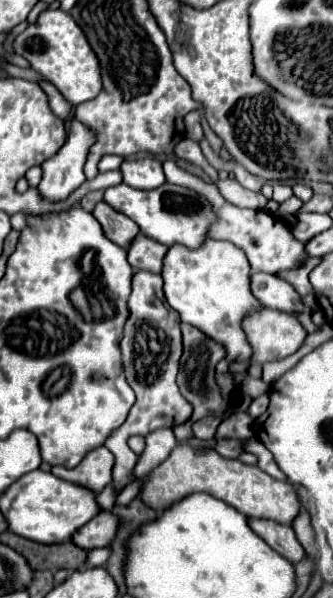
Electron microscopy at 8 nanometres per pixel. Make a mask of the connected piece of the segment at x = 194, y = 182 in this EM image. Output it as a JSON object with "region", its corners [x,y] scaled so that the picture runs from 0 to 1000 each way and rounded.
{"region":[[[495,268],[489,271],[489,288],[495,288],[495,298],[502,298],[508,308],[538,308],[538,311],[574,314],[580,321],[598,321],[604,328],[616,328],[616,334],[634,338],[652,368],[646,368],[646,375],[634,375],[628,395],[658,398],[658,401],[688,401],[706,411],[718,411],[736,421],[736,428],[754,441],[754,455],[838,458],[850,452],[880,452],[880,448],[898,448],[898,441],[916,441],[916,435],[922,435],[916,408],[886,401],[886,395],[874,391],[874,378],[850,365],[820,361],[802,351],[754,351],[754,348],[700,344],[694,338],[682,338],[658,324],[646,308],[616,304],[598,294],[538,281],[526,268]]]}

